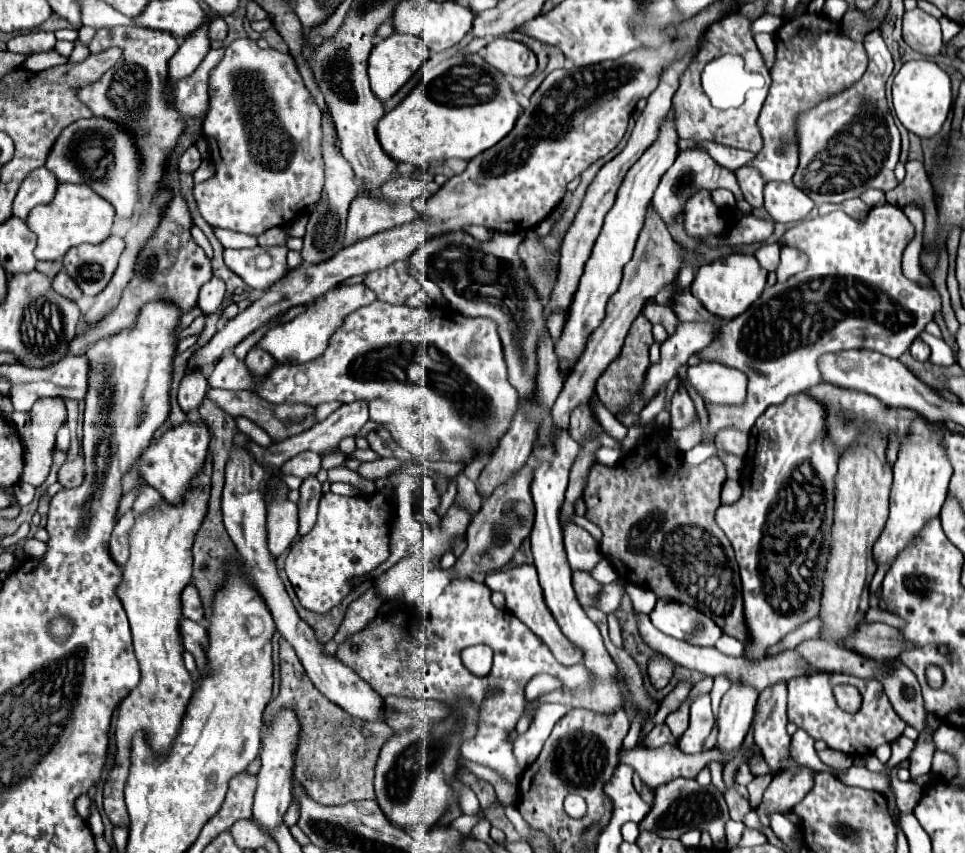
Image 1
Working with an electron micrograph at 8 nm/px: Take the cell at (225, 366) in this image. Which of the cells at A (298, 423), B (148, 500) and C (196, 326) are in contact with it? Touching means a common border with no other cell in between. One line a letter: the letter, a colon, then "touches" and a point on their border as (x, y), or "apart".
A: touches (231, 389)
B: apart
C: apart

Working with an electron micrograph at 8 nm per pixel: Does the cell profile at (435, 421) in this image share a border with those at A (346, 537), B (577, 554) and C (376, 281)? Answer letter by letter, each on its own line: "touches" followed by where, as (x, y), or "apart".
A: apart
B: apart
C: touches (388, 302)

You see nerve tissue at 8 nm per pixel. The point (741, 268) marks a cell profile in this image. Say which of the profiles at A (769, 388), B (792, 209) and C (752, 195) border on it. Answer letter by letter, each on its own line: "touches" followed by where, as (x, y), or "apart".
A: touches (748, 308)
B: apart
C: apart

